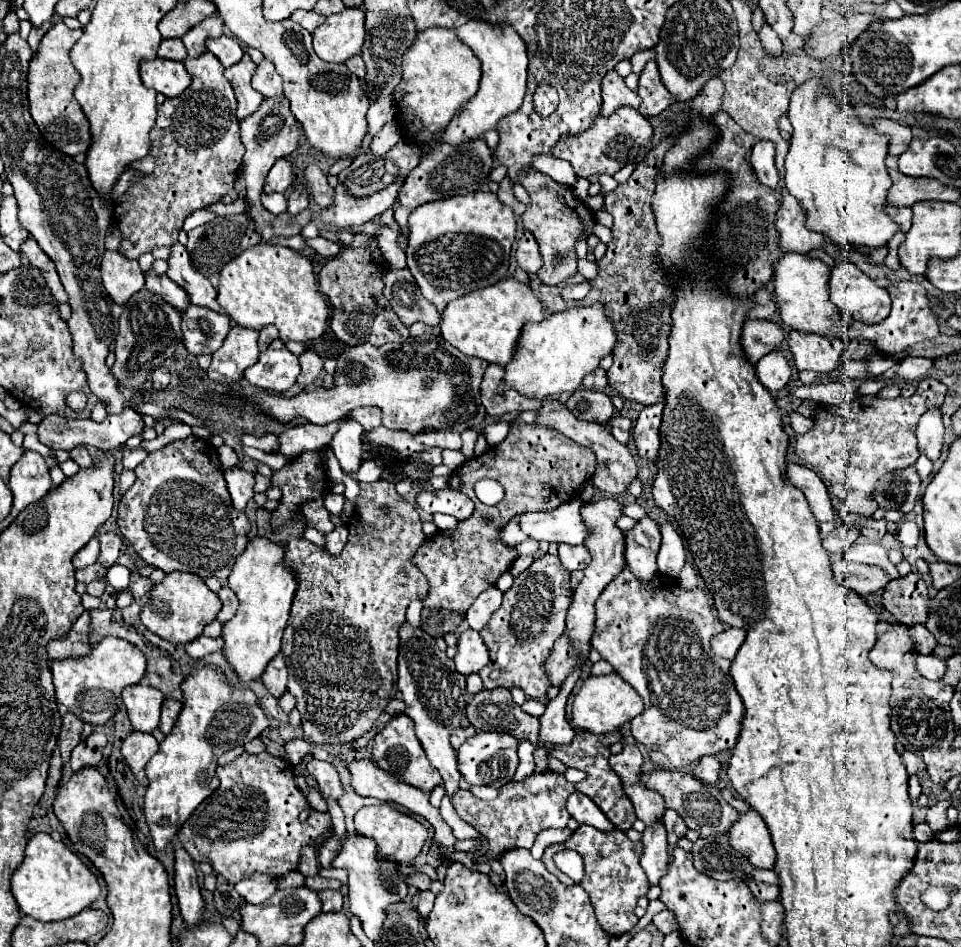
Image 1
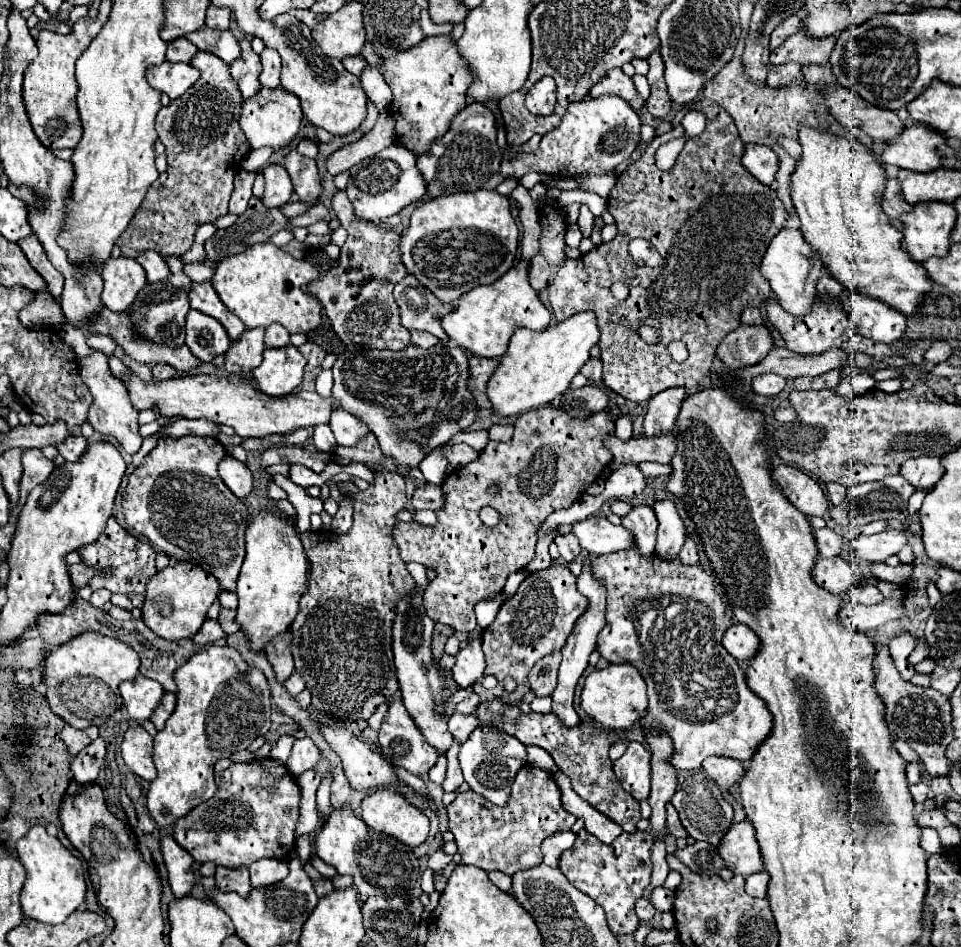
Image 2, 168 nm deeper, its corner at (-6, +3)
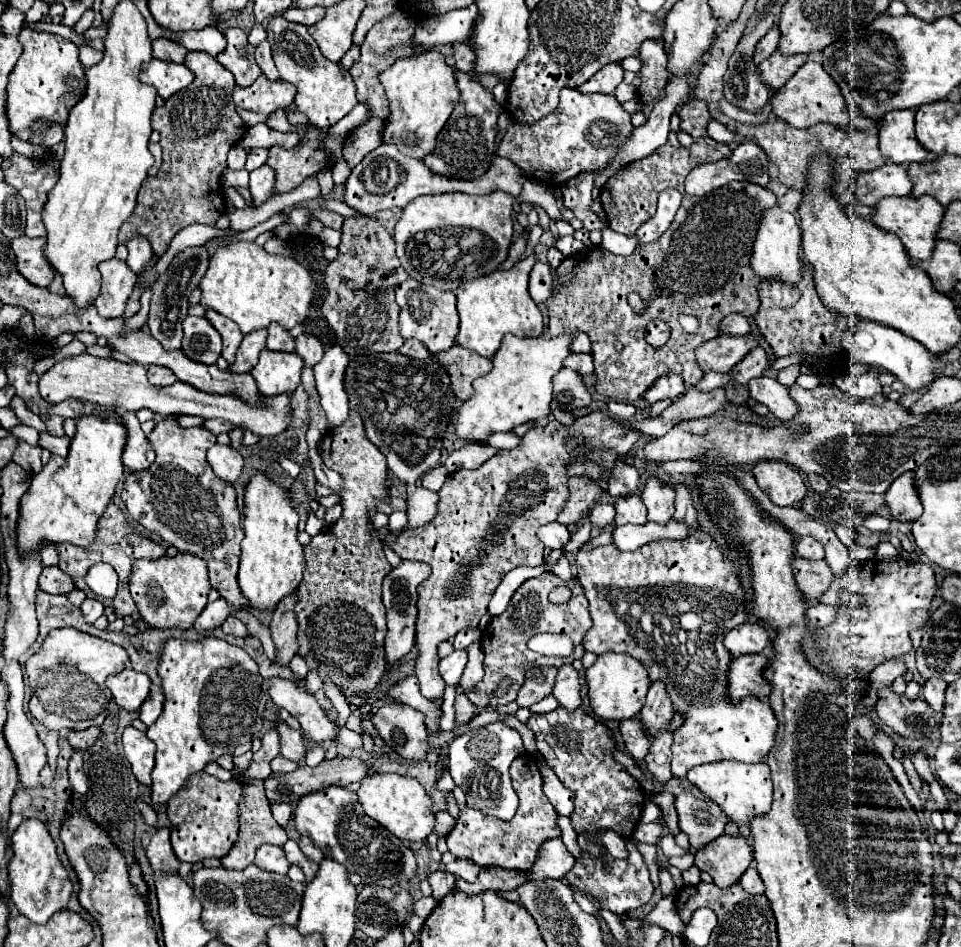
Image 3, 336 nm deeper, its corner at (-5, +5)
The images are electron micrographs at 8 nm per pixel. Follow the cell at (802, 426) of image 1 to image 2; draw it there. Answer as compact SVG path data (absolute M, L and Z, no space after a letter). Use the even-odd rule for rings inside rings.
M777 407L775 419L781 423L793 423L793 421L797 421L797 411L793 407Z

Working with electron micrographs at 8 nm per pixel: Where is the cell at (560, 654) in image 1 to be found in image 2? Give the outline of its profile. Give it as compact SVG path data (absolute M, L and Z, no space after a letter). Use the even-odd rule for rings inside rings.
M553 651L545 655L537 663L537 667L533 667L533 673L529 673L529 683L537 697L545 697L555 691L559 663L561 663L561 651Z

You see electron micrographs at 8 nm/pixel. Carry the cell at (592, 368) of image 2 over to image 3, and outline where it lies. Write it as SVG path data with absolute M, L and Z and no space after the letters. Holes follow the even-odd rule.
M570 353L566 359L564 359L564 367L570 367L574 371L578 371L580 375L588 375L588 373L594 373L594 365L592 365L592 357L588 353Z

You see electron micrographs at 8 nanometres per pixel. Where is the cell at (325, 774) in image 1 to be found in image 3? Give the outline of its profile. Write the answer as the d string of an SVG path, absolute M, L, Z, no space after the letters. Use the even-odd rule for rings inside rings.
M282 719L274 721L274 729L280 735L280 755L292 761L300 761L306 755L306 745L304 745L304 735L302 731L290 729Z

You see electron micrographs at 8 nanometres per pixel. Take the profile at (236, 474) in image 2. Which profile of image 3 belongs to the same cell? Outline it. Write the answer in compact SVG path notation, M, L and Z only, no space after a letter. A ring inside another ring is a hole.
M212 445L206 453L206 459L210 463L210 467L214 469L214 473L224 479L224 481L230 481L234 483L240 473L242 473L242 467L244 467L244 461L242 461L242 455L228 447L228 445Z

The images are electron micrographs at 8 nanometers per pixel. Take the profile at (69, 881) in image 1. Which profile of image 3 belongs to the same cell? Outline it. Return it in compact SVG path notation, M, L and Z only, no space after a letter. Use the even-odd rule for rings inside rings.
M24 819L20 823L20 827L12 833L12 847L14 857L10 861L10 899L24 917L28 917L32 923L44 925L44 921L62 911L70 899L72 883L68 873L56 855L56 845L46 825L38 819Z

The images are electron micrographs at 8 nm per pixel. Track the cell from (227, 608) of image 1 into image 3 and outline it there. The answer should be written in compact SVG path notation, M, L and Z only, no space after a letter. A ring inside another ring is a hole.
M230 615L228 621L222 623L222 631L228 633L228 635L234 635L234 637L248 637L250 635L248 629L246 629L246 625L240 619L236 619L234 615Z

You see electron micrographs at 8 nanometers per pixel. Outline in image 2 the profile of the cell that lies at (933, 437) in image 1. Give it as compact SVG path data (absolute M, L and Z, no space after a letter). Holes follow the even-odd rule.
M927 453L921 457L907 459L901 465L901 475L905 475L905 479L909 479L909 483L913 483L913 487L917 489L921 487L931 489L933 483L937 483L937 479L941 479L941 475L945 473L941 459L943 459L941 453Z

